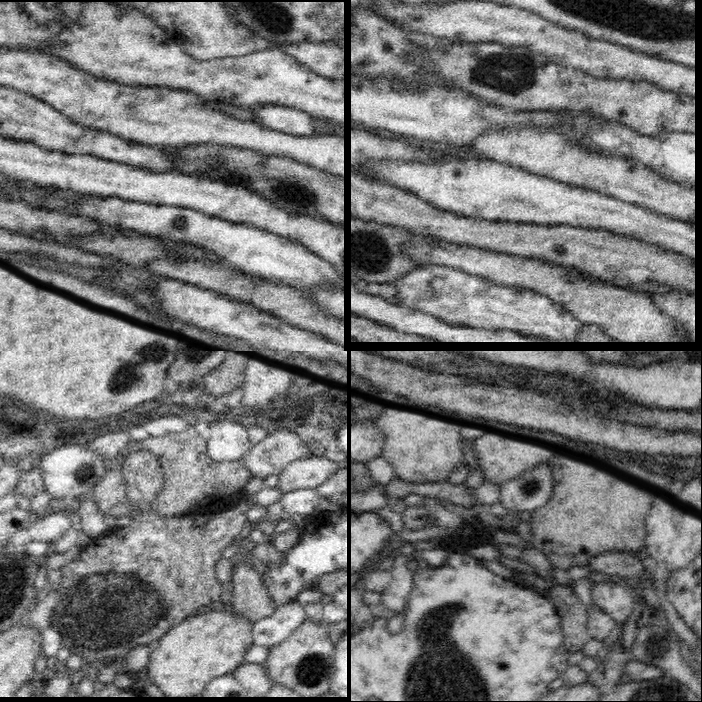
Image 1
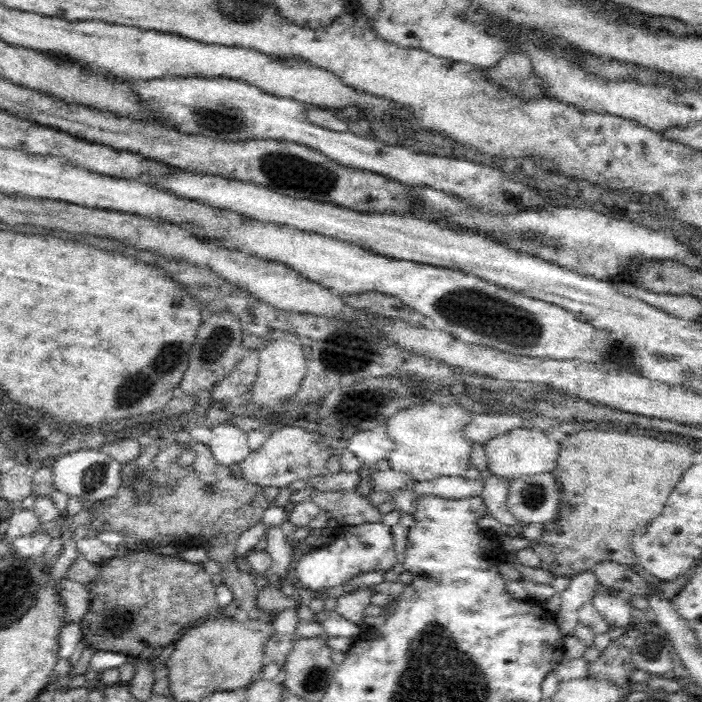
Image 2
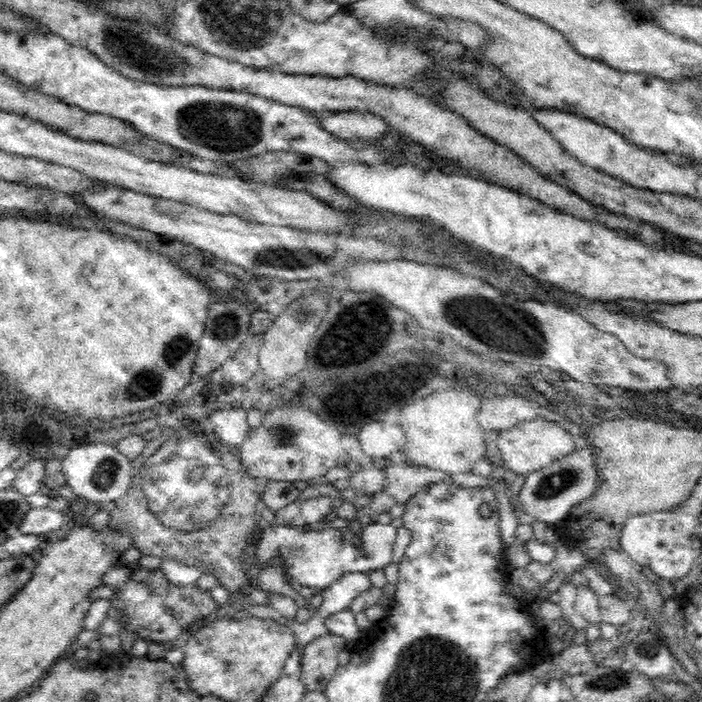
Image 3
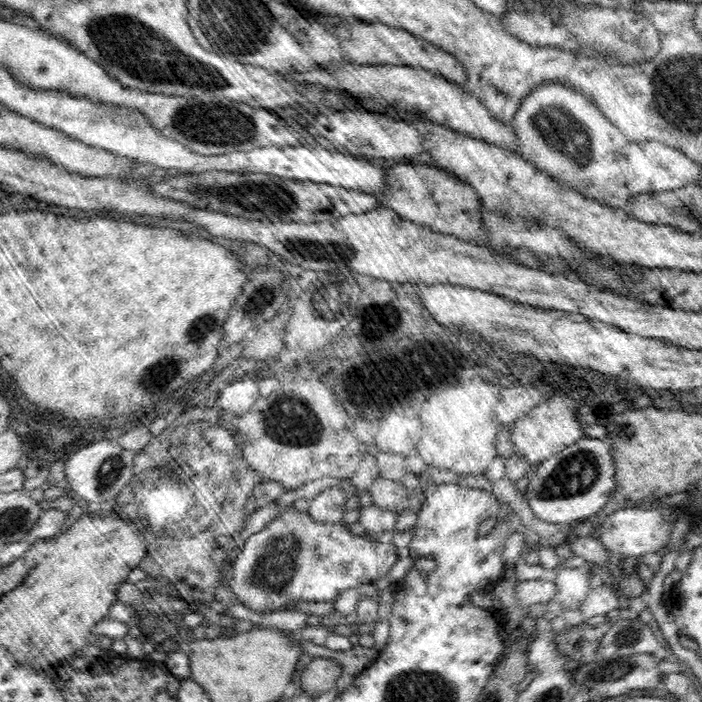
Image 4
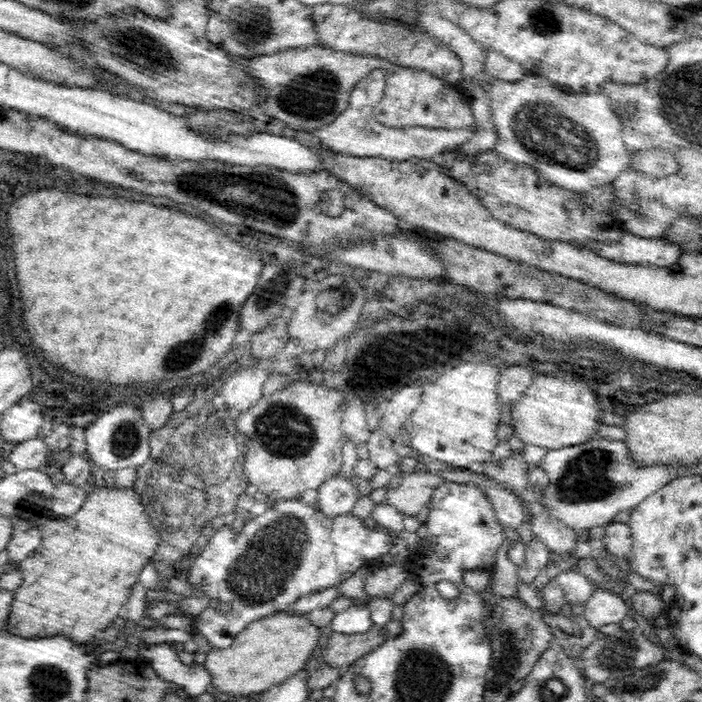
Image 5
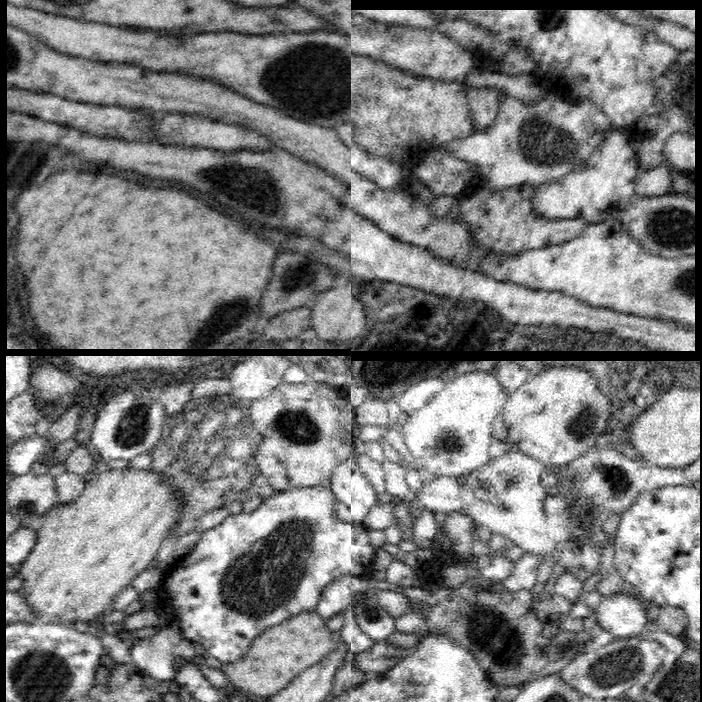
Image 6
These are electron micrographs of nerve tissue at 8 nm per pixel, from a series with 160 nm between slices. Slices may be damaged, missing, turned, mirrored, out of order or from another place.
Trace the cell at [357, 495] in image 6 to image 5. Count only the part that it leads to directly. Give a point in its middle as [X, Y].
[336, 499]

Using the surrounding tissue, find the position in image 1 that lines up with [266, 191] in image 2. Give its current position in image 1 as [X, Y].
[255, 202]

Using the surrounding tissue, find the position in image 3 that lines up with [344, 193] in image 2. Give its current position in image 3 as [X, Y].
[340, 191]

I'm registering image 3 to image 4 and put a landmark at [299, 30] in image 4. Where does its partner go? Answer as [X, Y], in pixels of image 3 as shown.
[309, 23]

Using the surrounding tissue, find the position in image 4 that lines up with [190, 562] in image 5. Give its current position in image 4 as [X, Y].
[189, 565]

